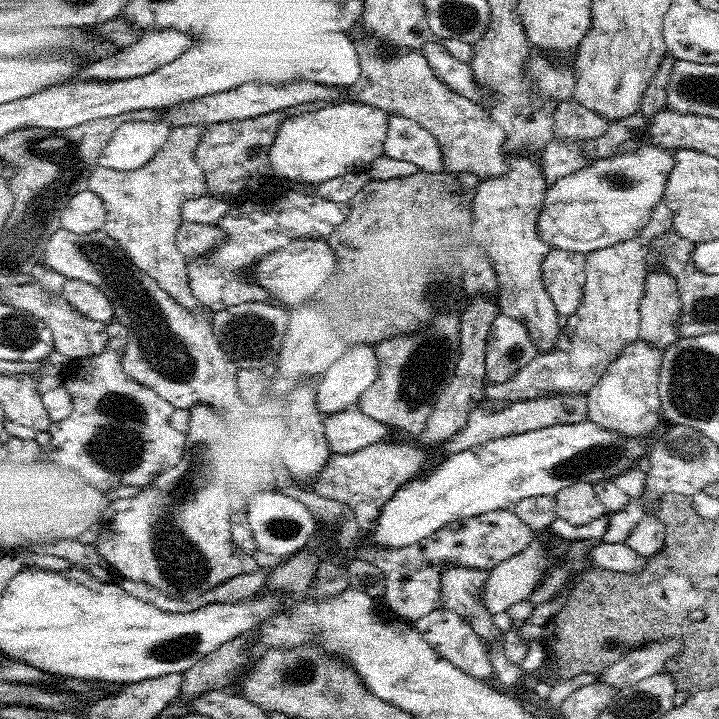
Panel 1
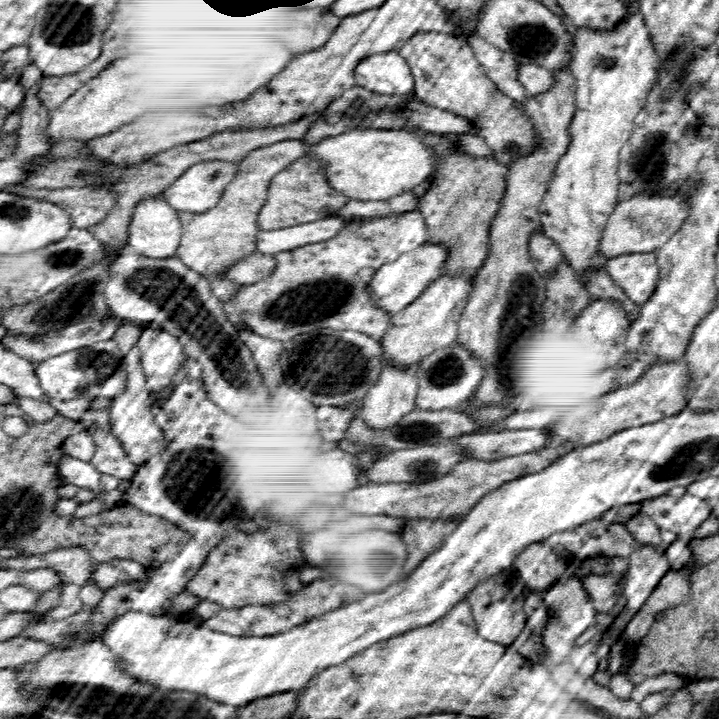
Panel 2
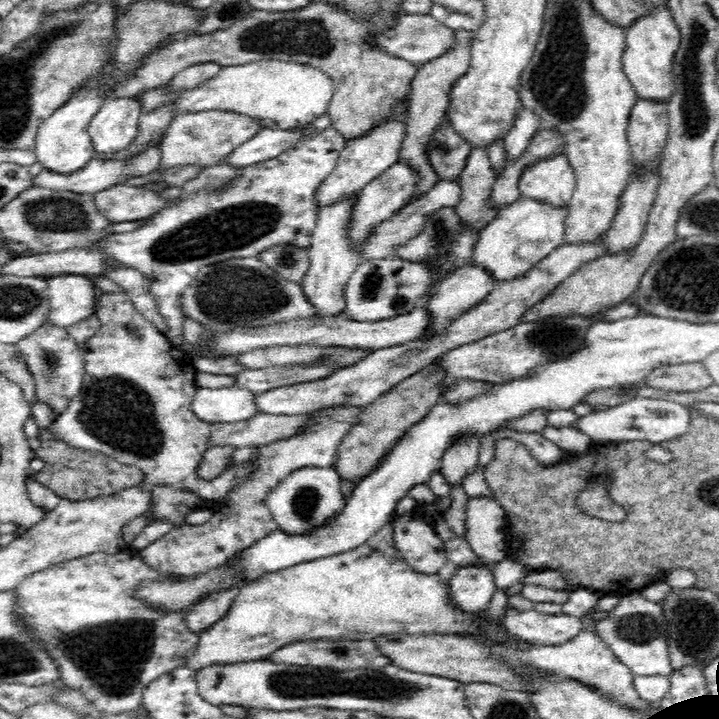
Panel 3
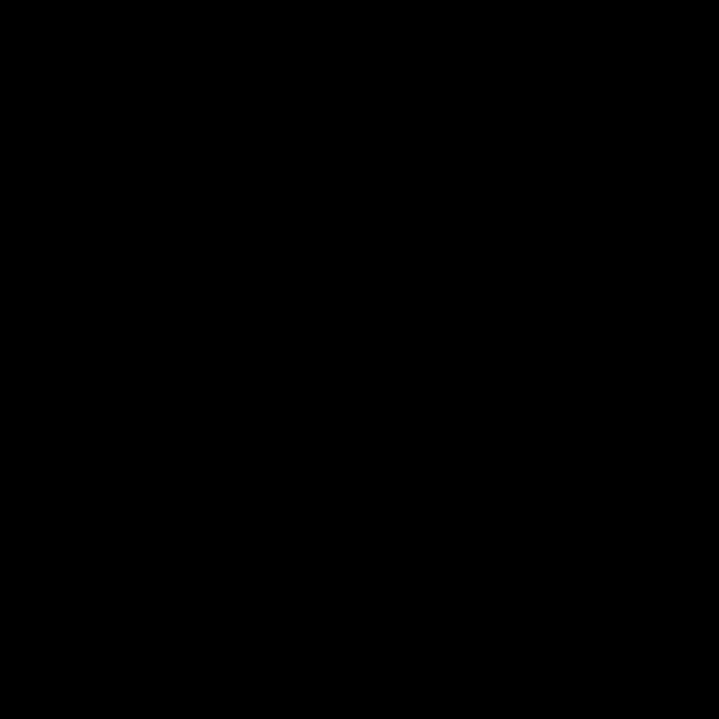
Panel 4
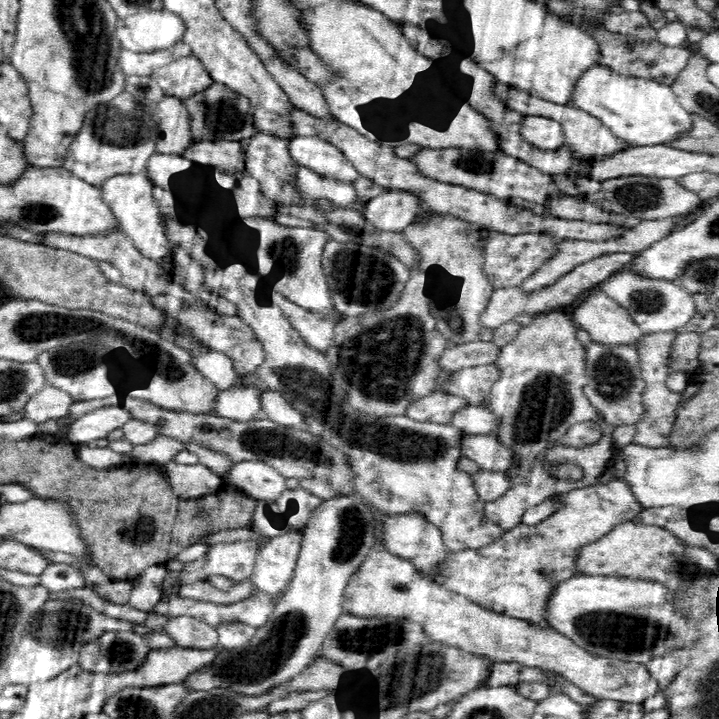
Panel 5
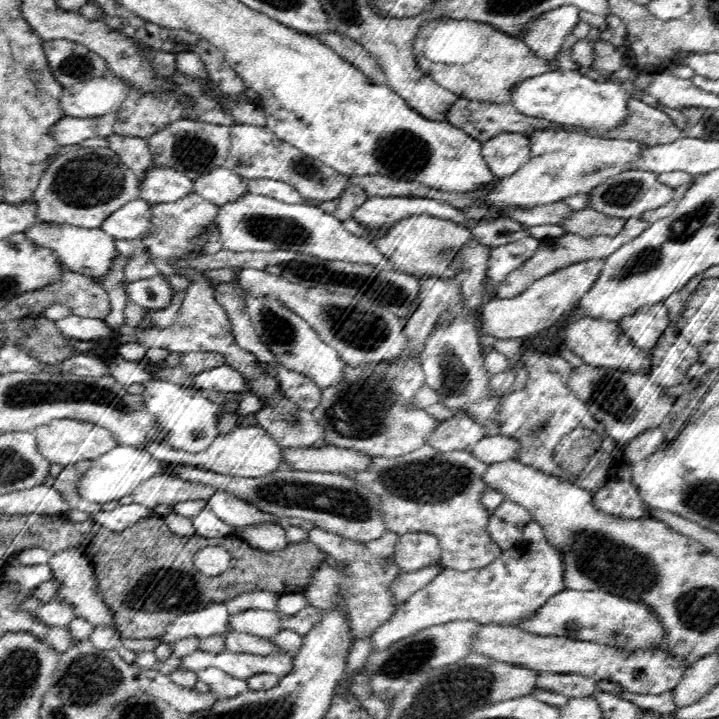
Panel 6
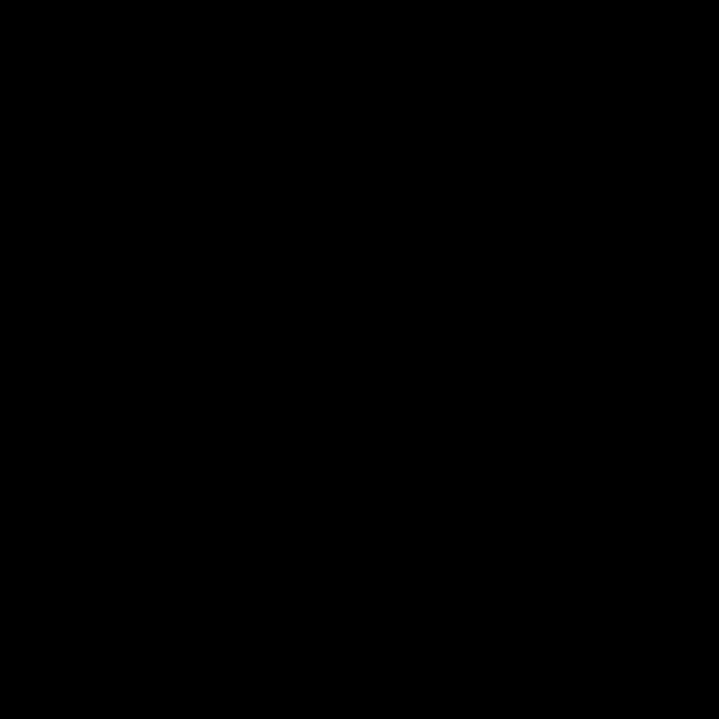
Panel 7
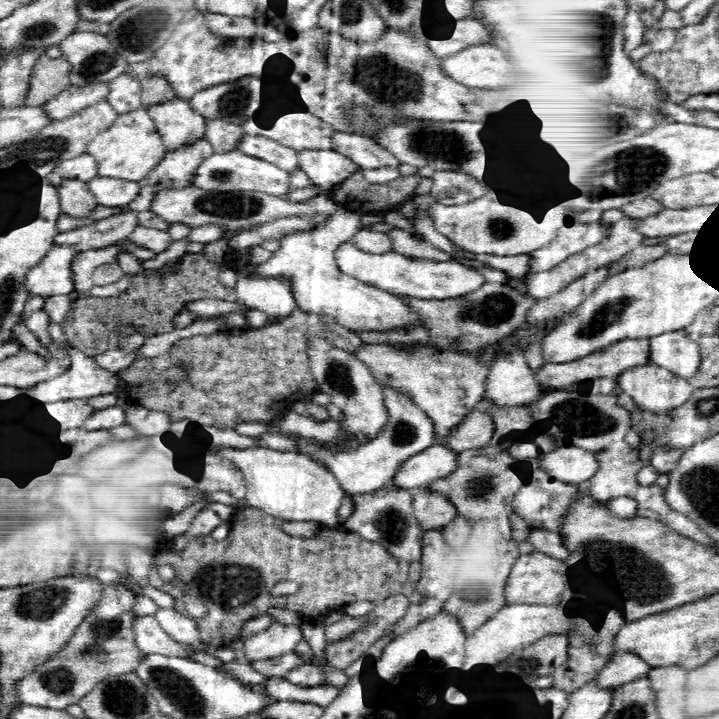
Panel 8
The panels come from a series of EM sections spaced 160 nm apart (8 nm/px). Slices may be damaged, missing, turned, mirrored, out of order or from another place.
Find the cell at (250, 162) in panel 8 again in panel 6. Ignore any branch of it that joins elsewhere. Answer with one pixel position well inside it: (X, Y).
(254, 223)

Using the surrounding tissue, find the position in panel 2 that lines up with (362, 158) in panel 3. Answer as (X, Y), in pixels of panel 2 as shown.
(449, 233)

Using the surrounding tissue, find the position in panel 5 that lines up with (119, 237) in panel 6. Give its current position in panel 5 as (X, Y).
(149, 177)

